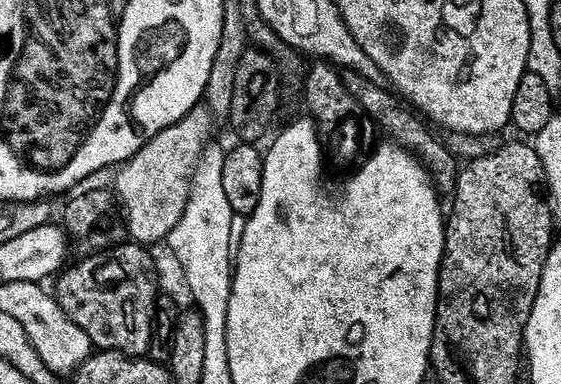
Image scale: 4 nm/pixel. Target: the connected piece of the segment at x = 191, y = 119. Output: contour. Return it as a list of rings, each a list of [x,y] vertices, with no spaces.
[[[205,105],[193,106],[176,124],[149,135],[137,152],[113,171],[115,184],[112,184],[112,190],[117,205],[122,205],[122,214],[130,229],[129,237],[133,241],[151,244],[161,238],[163,241],[172,232],[176,220],[180,220],[184,212],[190,184],[194,181],[194,167],[211,141],[210,133],[214,130],[214,124],[216,118]]]

